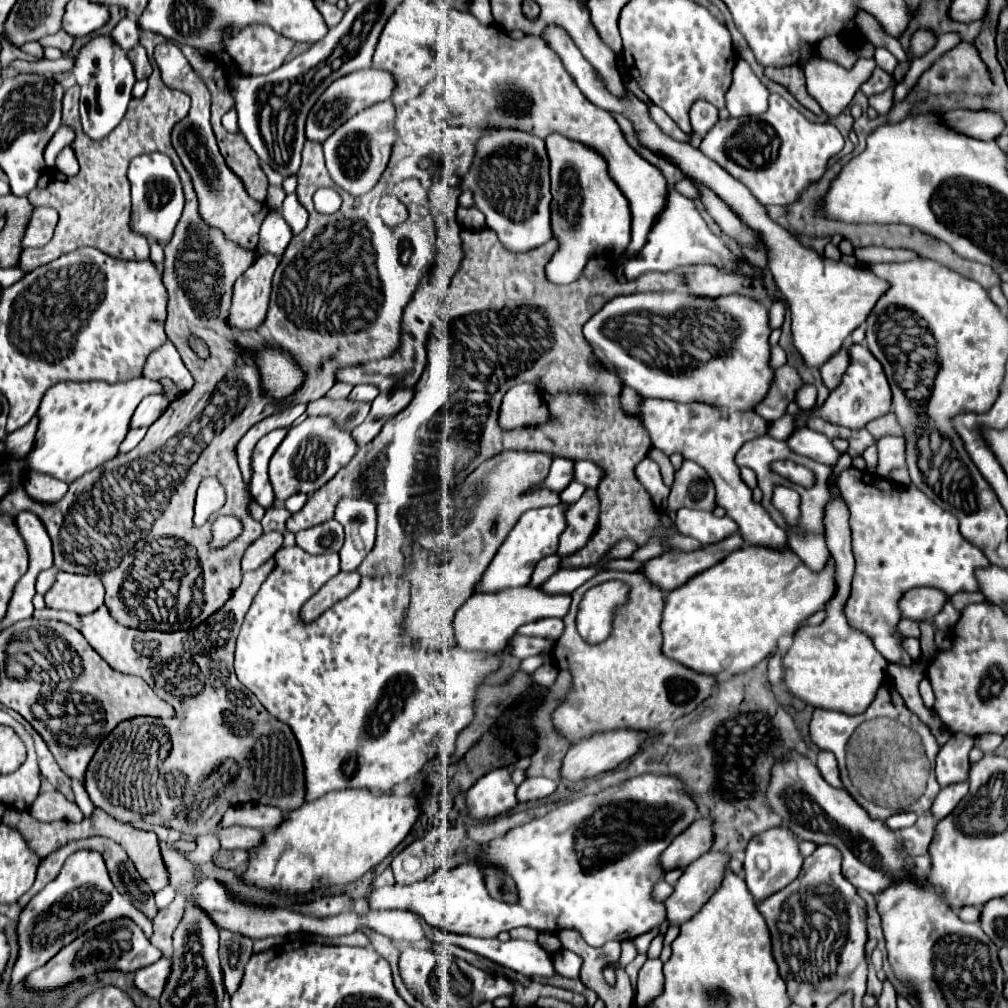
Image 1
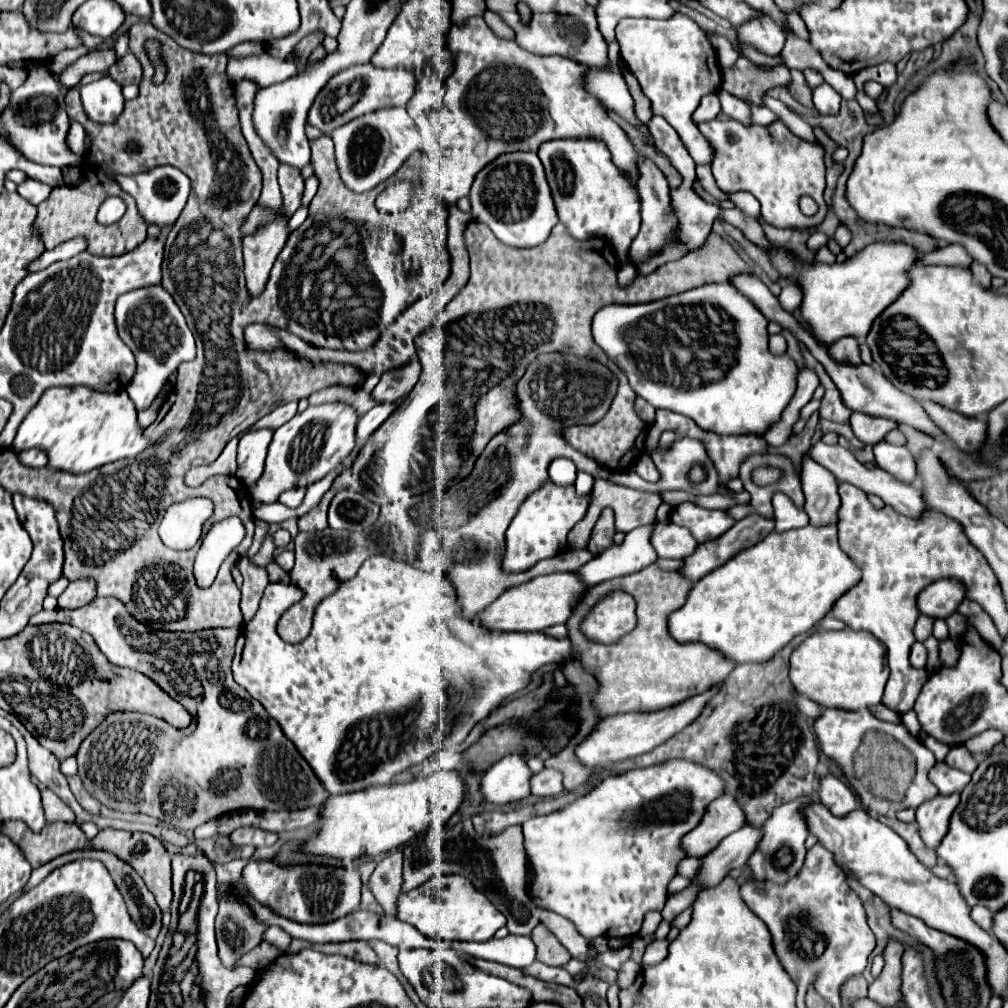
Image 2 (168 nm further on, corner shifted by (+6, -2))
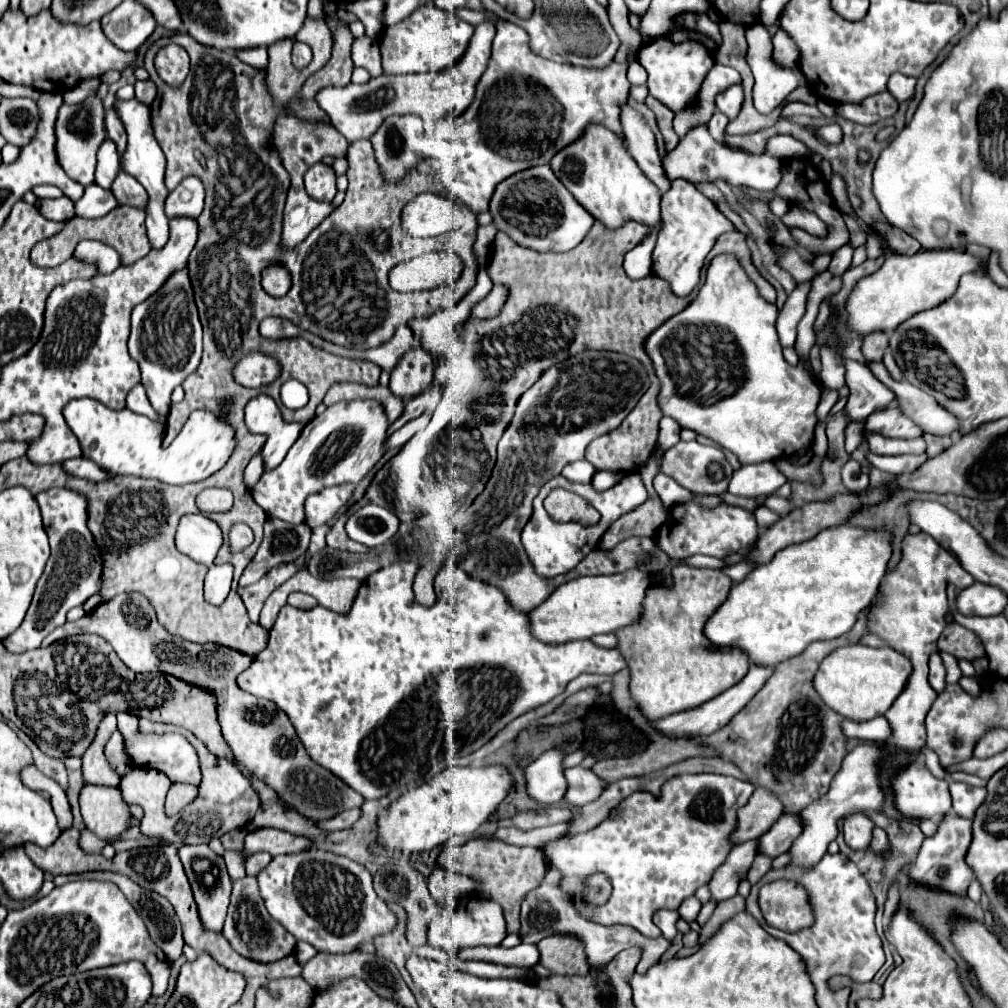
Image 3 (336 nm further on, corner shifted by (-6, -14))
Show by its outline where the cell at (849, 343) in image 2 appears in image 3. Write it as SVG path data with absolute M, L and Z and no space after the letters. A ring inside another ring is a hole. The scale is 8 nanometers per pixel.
M872 332L864 338L862 344L862 354L866 358L866 362L870 360L882 360L882 354L888 346L888 334L886 332Z

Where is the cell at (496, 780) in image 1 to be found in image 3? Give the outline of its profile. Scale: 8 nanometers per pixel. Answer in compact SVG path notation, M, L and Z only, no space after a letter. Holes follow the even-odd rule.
M552 748L526 768L528 794L532 798L536 798L542 804L558 804L564 798L564 758L566 754L562 750Z

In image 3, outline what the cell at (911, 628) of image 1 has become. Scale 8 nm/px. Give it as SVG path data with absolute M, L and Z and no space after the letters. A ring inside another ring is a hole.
M950 622L942 636L938 638L938 650L942 652L948 652L952 656L956 656L958 660L964 658L964 660L976 660L976 658L982 658L986 656L986 650L982 646L982 640L968 628L956 624L956 622Z

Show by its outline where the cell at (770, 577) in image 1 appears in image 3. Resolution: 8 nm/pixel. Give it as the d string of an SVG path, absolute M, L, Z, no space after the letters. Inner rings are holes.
M842 524L822 530L808 542L780 550L772 562L760 564L746 580L732 586L728 600L712 614L706 624L706 636L714 646L734 646L748 652L750 662L774 666L788 660L814 640L830 640L846 634L856 624L858 614L876 598L880 582L892 558L892 534L888 530L872 530Z

